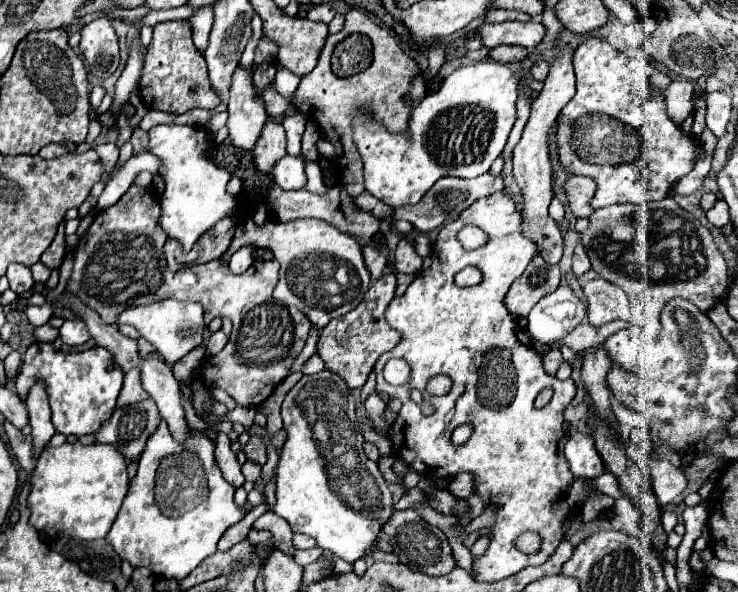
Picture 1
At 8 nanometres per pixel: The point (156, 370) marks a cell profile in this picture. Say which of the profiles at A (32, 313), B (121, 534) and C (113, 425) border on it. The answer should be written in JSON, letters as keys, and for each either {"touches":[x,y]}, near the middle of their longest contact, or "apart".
{"A":"apart","B":{"touches":[171,432]},"C":{"touches":[156,406]}}

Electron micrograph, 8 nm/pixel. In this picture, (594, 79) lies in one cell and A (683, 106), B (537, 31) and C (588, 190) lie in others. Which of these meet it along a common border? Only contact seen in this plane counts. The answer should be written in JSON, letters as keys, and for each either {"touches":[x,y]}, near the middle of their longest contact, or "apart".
{"A":{"touches":[666,107]},"B":"apart","C":{"touches":[595,184]}}

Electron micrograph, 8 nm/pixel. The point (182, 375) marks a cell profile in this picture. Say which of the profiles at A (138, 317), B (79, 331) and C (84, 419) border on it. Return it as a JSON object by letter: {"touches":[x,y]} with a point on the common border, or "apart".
{"A":{"touches":[192,348]},"B":"apart","C":"apart"}

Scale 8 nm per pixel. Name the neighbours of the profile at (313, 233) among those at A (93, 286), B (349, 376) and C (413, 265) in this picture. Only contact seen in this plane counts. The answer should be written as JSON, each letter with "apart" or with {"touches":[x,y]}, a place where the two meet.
{"A":{"touches":[284,302]},"B":{"touches":[350,310]},"C":"apart"}

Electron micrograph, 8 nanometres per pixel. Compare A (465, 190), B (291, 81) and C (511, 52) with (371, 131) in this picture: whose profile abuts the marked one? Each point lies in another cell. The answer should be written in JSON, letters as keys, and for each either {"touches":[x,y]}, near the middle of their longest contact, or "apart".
{"A":{"touches":[435,182]},"B":"apart","C":{"touches":[500,61]}}

